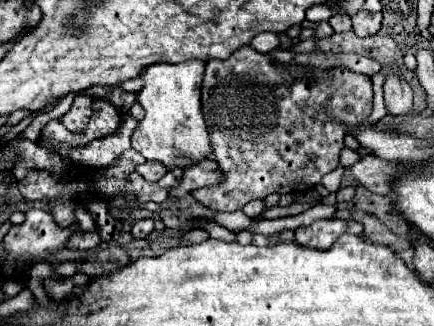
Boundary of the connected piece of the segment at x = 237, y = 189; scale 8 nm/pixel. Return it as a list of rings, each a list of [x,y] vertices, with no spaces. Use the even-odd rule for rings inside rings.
[[[251,44],[241,46],[225,60],[207,60],[207,70],[203,78],[203,116],[209,124],[211,150],[219,170],[223,174],[221,182],[209,188],[197,188],[191,192],[195,200],[211,210],[235,212],[255,198],[265,198],[273,192],[291,194],[307,192],[321,178],[339,166],[339,154],[343,150],[343,136],[347,134],[345,124],[365,122],[373,108],[373,88],[371,78],[351,72],[347,68],[313,68],[309,70],[309,80],[295,78],[291,72],[301,68],[297,64],[275,62],[269,54],[257,52]]]

